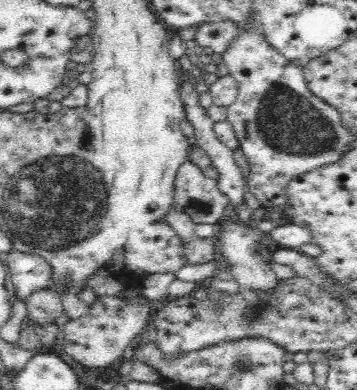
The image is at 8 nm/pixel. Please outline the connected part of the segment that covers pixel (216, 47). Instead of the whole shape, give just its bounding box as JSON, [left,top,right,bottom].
[196,19,240,52]

